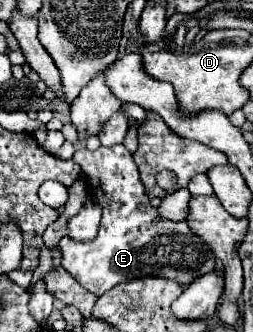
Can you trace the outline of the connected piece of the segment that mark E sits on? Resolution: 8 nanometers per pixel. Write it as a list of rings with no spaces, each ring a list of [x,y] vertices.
[[[125,145],[99,147],[97,151],[81,147],[75,151],[75,161],[83,167],[83,173],[93,189],[93,197],[103,209],[95,241],[77,243],[65,236],[59,242],[63,267],[85,289],[95,295],[103,295],[123,281],[145,275],[161,275],[181,285],[189,285],[197,277],[217,271],[217,259],[209,253],[209,247],[201,241],[201,237],[193,235],[187,221],[173,223],[157,217],[157,209],[151,207],[149,197],[145,195],[133,155],[125,149]]]

